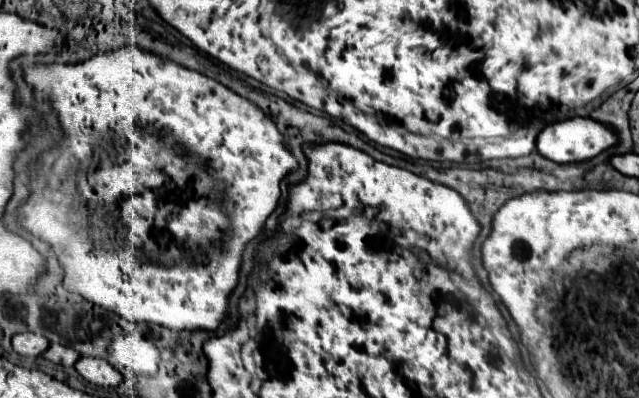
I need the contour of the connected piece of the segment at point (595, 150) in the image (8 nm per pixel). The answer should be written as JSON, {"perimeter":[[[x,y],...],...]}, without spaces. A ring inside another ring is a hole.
{"perimeter":[[[575,117],[575,119],[565,119],[553,125],[547,125],[539,135],[537,135],[537,153],[555,161],[555,163],[573,163],[573,161],[587,161],[599,155],[603,149],[609,149],[611,145],[617,143],[617,137],[611,127],[597,123],[589,117]]]}

